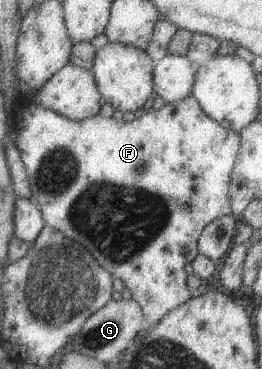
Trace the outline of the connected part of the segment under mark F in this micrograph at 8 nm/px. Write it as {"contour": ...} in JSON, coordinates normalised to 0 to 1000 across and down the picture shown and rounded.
{"contour":[[[740,260],[679,276],[634,279],[634,287],[611,298],[565,293],[546,317],[504,322],[492,331],[477,331],[469,322],[443,325],[431,317],[397,317],[382,309],[336,325],[286,328],[122,271],[92,282],[76,293],[76,304],[84,304],[92,320],[84,320],[84,341],[76,341],[76,358],[69,358],[61,396],[103,463],[107,493],[126,520],[122,534],[156,564],[168,596],[183,610],[229,623],[275,650],[317,661],[435,753],[454,753],[473,764],[473,772],[496,786],[504,808],[546,829],[557,867],[531,911],[550,911],[641,848],[737,808],[733,794],[718,786],[718,770],[710,770],[710,759],[718,759],[710,715],[737,713],[763,694],[756,653],[790,610],[836,591],[893,580],[878,504],[924,398],[912,358],[855,347],[840,331],[790,309],[790,301],[775,295],[775,287]]]}

